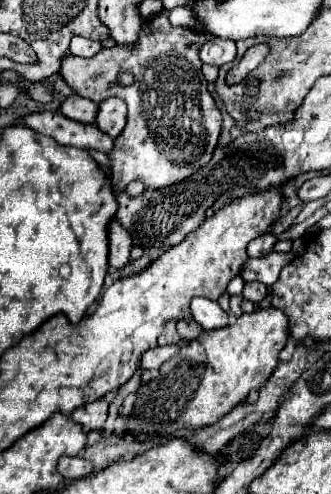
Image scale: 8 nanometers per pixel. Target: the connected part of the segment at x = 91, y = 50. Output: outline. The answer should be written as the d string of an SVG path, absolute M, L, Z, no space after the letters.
M75 36L71 40L71 54L73 56L81 56L81 58L91 58L101 50L101 44L95 40L87 40L87 38L79 38Z

